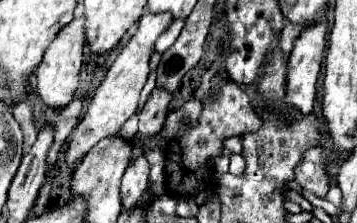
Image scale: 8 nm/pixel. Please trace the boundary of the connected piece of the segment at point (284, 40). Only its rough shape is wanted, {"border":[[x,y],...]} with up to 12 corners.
{"border":[[287,24],[279,34],[279,48],[285,60],[293,50],[301,28]]}

